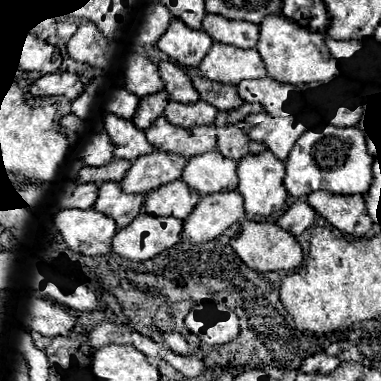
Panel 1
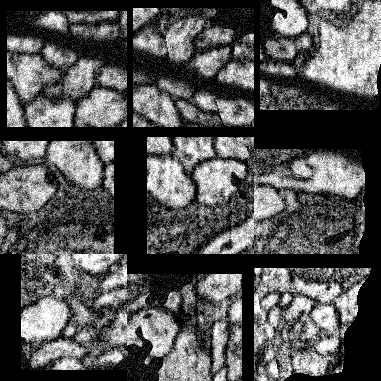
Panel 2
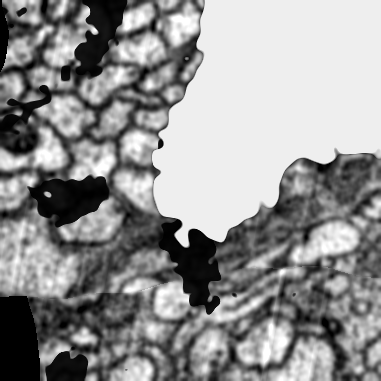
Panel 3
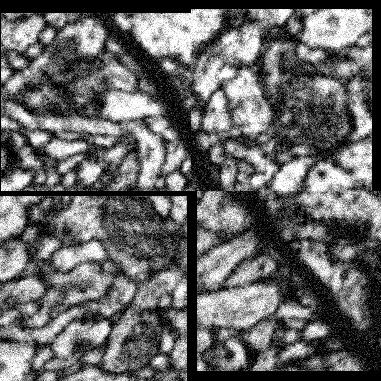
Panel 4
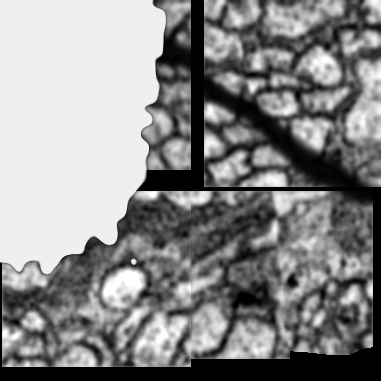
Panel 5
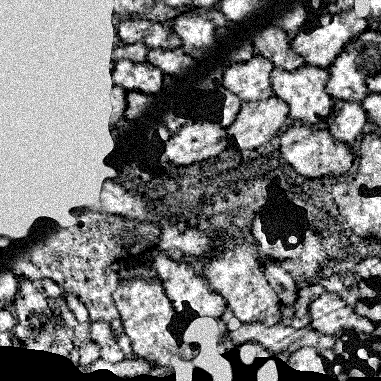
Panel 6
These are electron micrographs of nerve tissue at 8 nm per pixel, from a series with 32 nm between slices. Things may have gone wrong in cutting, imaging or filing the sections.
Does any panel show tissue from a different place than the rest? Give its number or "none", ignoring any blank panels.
4

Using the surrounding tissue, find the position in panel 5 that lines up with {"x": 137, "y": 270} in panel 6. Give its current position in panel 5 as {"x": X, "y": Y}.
{"x": 252, "y": 307}

